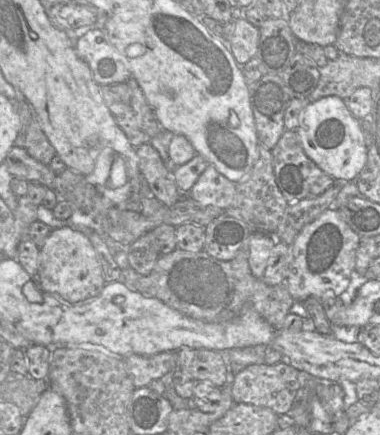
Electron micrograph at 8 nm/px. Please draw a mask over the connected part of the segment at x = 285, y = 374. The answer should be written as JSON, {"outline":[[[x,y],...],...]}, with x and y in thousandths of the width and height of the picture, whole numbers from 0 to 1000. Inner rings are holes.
{"outline":[[[755,828],[708,839],[661,837],[608,864],[608,899],[616,929],[645,926],[716,940],[726,952],[761,949],[779,924],[782,901],[805,885],[811,857],[771,844]]]}

